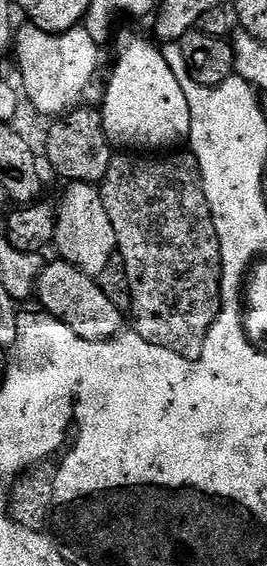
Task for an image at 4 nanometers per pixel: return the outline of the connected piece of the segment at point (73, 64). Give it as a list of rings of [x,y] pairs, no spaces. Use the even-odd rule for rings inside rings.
[[[33,24],[25,25],[19,30],[17,27],[16,30],[18,66],[22,69],[21,89],[29,105],[31,102],[40,113],[61,116],[67,113],[79,101],[77,98],[89,88],[90,81],[98,70],[99,43],[94,42],[92,36],[88,36],[85,28],[66,30],[62,34],[49,34]]]

